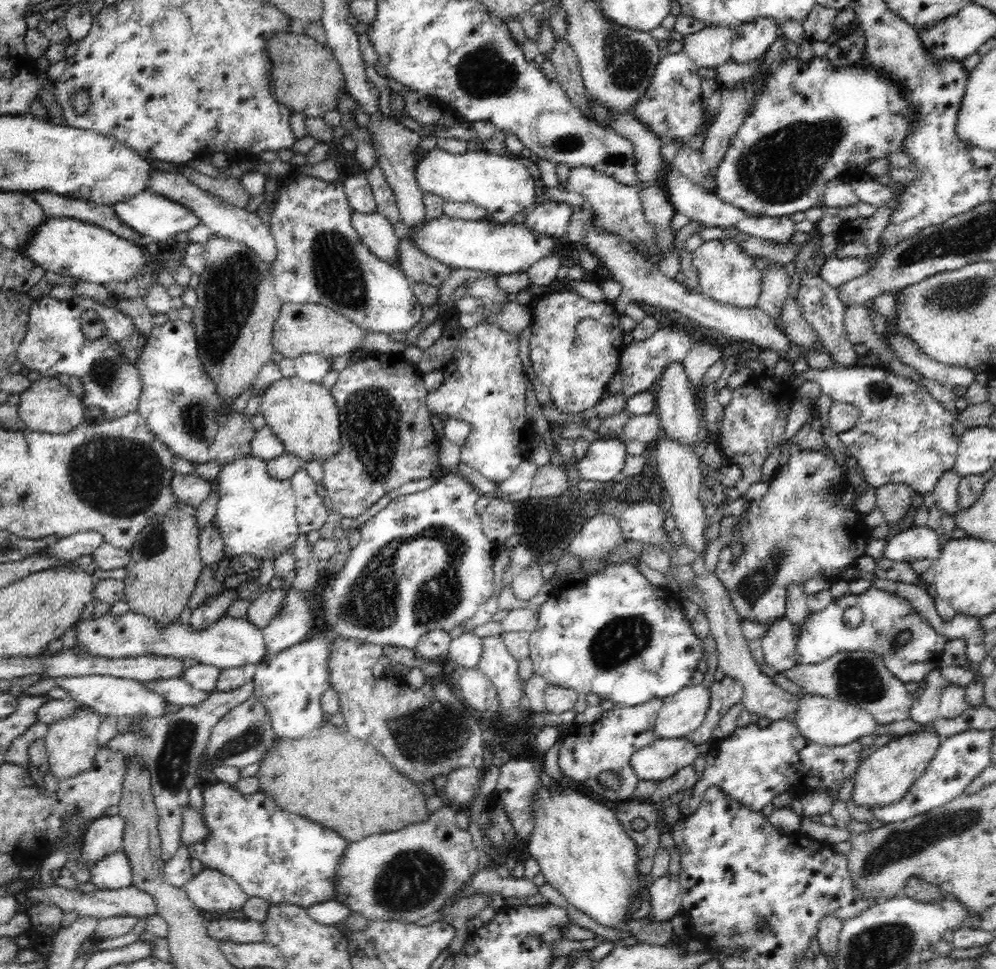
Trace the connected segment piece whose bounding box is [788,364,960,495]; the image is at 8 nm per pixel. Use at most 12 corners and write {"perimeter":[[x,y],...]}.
{"perimeter":[[883,366],[809,368],[860,409],[838,438],[872,487],[953,470],[954,415]]}

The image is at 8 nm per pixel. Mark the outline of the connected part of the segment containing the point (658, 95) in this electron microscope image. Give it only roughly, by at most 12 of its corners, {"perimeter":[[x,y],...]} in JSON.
{"perimeter":[[662,56],[634,113],[660,140],[703,131],[702,75]]}

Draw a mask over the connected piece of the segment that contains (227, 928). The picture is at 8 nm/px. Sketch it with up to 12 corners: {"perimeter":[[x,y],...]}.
{"perimeter":[[224,916],[206,922],[214,941],[258,943],[263,924]]}

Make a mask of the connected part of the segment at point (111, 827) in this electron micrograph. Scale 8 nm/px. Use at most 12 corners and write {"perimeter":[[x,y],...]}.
{"perimeter":[[103,816],[84,832],[78,865],[123,848],[124,818]]}

